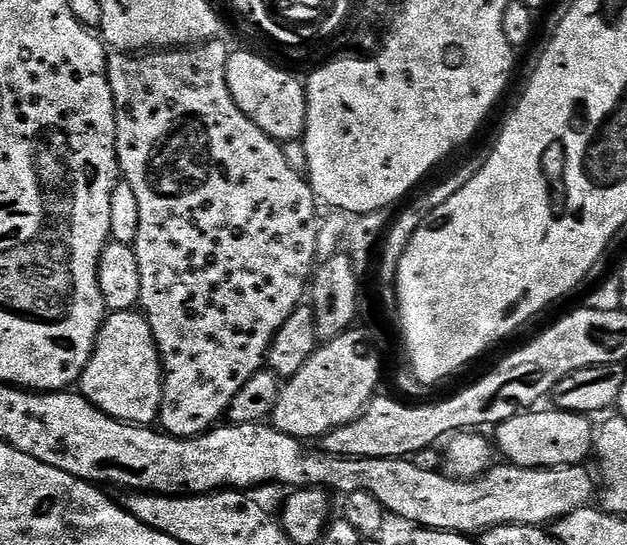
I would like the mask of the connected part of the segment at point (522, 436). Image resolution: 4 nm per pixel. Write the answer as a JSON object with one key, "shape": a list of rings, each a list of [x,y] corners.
{"shape":[[[549,407],[546,413],[537,413],[538,411],[526,411],[507,419],[501,425],[496,426],[497,441],[495,437],[495,449],[498,454],[501,453],[506,462],[510,465],[527,467],[528,469],[553,469],[557,465],[578,465],[584,462],[585,456],[590,456],[591,450],[595,445],[595,425],[593,425],[588,416],[584,413],[568,413],[556,407]]]}

